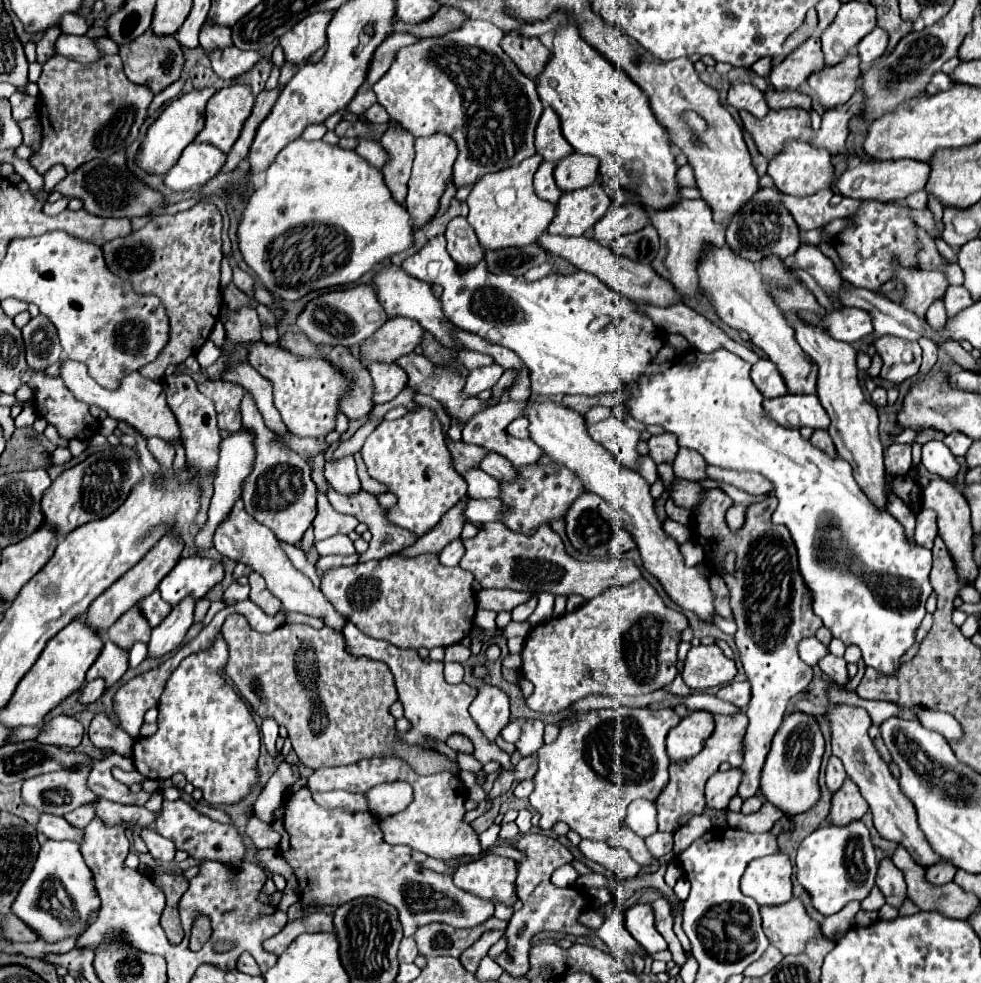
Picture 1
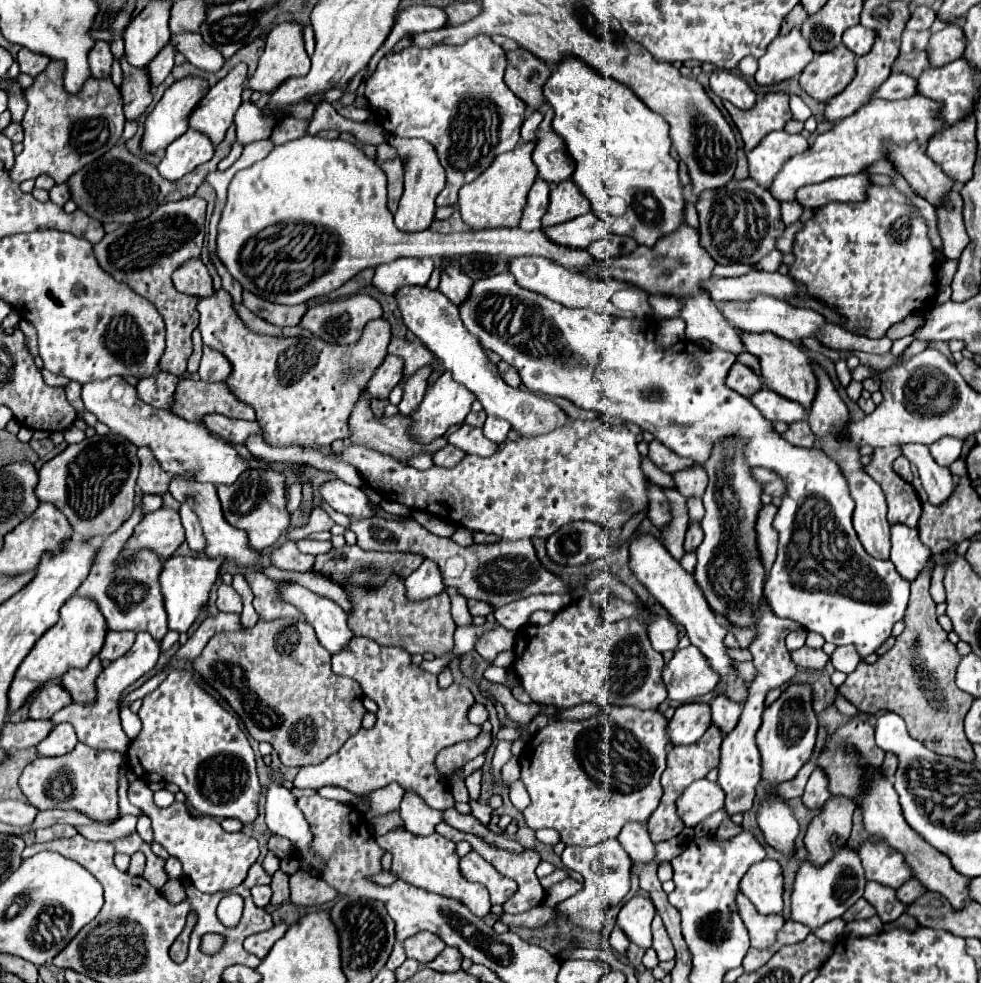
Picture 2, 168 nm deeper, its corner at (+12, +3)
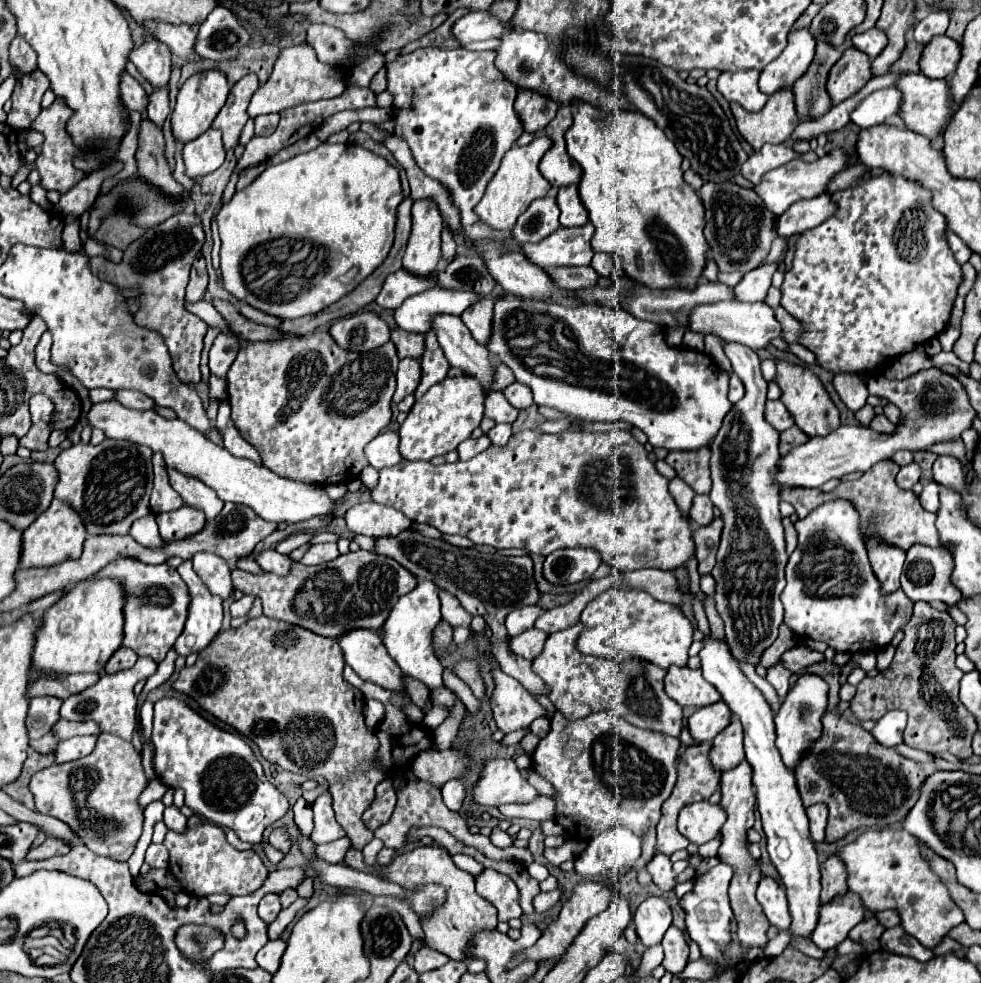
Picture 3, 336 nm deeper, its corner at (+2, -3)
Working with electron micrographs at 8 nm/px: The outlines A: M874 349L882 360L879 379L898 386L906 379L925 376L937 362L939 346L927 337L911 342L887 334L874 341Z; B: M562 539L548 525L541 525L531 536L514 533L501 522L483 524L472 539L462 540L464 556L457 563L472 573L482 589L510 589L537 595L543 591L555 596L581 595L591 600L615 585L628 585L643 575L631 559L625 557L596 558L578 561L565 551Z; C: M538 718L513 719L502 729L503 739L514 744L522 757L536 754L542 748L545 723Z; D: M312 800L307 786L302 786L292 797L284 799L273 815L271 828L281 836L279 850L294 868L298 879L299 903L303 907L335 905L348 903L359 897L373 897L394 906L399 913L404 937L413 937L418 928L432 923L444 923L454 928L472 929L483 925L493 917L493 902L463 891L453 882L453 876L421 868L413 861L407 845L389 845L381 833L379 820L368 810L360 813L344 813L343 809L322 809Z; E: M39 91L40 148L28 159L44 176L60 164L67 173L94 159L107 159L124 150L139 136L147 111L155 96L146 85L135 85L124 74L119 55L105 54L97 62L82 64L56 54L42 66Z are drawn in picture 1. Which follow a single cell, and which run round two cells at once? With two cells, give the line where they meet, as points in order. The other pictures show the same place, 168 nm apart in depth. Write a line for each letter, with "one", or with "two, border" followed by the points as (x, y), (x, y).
A: two, border (918, 342), (921, 349), (920, 362), (917, 369), (918, 374)
B: one
C: two, border (527, 718), (520, 726), (519, 736), (512, 743)
D: one
E: one

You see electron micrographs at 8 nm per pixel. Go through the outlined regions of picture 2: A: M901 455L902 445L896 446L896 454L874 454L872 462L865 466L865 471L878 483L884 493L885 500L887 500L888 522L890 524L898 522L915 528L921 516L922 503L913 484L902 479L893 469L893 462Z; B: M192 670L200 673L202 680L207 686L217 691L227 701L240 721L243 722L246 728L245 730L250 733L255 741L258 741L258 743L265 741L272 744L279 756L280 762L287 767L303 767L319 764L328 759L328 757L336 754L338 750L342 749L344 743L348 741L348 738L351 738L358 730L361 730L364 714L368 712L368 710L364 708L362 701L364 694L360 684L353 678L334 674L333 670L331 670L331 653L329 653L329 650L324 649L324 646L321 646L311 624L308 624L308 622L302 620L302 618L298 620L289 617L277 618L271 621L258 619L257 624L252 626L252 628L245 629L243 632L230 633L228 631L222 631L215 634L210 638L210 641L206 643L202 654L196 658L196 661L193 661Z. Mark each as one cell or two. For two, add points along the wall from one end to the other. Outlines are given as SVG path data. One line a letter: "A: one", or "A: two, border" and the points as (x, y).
A: one
B: one

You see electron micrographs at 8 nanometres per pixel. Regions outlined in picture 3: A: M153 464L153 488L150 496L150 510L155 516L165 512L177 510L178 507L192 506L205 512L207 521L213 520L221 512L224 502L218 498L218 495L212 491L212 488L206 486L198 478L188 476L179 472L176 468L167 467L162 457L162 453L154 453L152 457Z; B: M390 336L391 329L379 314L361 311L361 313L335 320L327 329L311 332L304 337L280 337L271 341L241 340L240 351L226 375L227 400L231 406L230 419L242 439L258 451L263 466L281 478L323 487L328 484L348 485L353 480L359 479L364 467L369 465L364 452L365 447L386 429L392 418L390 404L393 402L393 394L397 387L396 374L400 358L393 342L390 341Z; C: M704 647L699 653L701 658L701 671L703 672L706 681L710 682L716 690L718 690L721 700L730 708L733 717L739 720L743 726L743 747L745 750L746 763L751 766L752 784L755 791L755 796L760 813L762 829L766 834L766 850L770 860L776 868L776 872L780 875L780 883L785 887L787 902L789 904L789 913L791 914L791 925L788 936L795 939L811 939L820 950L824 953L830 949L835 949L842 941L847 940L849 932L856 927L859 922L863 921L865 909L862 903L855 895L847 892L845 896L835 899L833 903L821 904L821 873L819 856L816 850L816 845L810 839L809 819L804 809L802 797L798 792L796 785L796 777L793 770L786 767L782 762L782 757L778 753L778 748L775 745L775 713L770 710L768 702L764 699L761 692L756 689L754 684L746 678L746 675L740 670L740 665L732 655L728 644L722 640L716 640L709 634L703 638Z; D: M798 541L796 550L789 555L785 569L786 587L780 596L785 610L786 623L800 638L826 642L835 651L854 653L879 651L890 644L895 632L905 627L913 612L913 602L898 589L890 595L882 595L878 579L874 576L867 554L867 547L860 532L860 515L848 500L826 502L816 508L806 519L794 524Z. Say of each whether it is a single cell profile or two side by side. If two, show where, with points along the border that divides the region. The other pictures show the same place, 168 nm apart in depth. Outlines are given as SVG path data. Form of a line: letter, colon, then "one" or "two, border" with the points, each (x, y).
A: two, border (167, 467), (166, 472), (169, 485), (185, 504)
B: two, border (327, 329), (329, 335), (341, 347), (350, 351), (369, 351), (389, 341)
C: two, border (821, 904), (818, 909), (817, 923), (810, 935), (811, 938)
D: one

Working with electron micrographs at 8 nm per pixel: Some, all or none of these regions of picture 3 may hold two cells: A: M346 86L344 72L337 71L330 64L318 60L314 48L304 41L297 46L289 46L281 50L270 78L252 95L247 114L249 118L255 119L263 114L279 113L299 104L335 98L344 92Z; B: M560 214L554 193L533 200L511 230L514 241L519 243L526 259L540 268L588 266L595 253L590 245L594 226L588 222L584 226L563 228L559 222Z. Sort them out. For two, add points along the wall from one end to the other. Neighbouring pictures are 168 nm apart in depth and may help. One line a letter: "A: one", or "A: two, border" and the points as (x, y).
A: one
B: two, border (561, 227), (539, 242), (519, 243)

